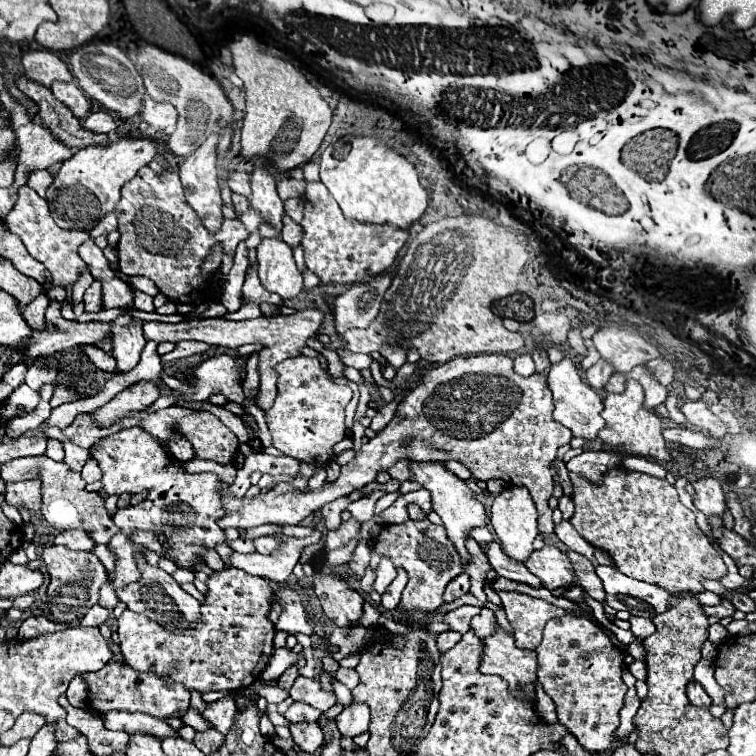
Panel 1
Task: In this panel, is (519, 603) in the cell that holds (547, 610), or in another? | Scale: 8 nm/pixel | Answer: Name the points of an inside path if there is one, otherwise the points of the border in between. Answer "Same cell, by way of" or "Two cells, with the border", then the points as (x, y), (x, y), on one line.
Same cell, by way of (518, 607)

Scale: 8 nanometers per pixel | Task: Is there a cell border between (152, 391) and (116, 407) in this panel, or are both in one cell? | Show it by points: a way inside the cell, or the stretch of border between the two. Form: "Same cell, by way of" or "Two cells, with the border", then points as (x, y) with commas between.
Same cell, by way of (140, 387), (119, 406)

